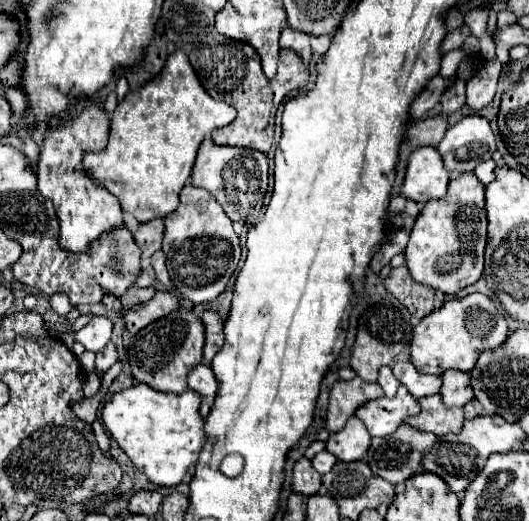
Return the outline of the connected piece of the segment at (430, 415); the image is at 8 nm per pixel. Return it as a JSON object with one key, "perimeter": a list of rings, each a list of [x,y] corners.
{"perimeter":[[[439,395],[423,397],[419,399],[421,411],[415,417],[407,417],[405,423],[419,429],[419,431],[429,431],[441,437],[441,433],[459,433],[465,421],[465,413],[459,407],[447,409],[441,403]]]}

